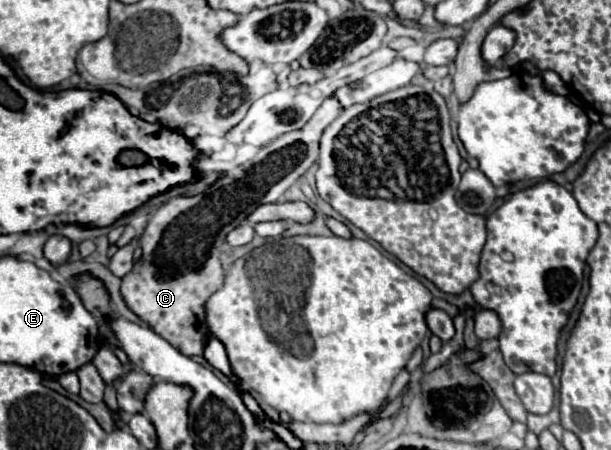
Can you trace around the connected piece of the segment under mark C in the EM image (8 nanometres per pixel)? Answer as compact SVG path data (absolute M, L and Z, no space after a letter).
M334 96L326 98L302 130L292 130L270 140L254 160L226 172L206 194L172 198L152 214L148 230L140 236L142 256L136 260L132 272L122 278L120 292L126 306L182 354L202 356L210 336L204 304L224 284L220 262L210 266L210 258L216 256L230 230L240 226L258 206L278 202L318 160L318 138L340 110Z

